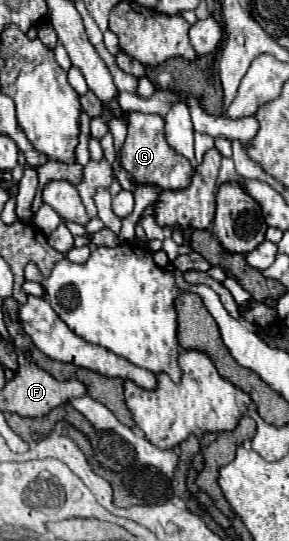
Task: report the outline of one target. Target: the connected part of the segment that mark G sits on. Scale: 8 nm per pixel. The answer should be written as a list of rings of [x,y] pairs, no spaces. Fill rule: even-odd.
[[[129,113],[129,133],[121,147],[121,167],[133,175],[137,185],[157,185],[161,189],[185,189],[191,183],[193,167],[187,157],[173,151],[165,139],[165,121],[159,115]]]

